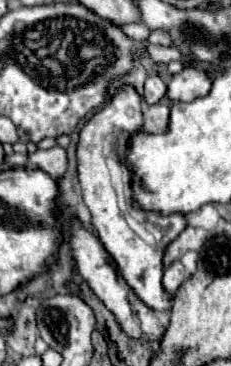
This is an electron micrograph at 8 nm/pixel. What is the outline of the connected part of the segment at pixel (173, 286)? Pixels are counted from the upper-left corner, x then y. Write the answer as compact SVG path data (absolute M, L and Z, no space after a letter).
M175 262L175 264L171 264L171 266L165 270L161 284L163 284L163 288L165 288L165 292L167 292L169 296L175 296L175 292L179 290L179 286L181 286L185 280L187 280L187 276L185 276L185 272L183 272L181 262Z

